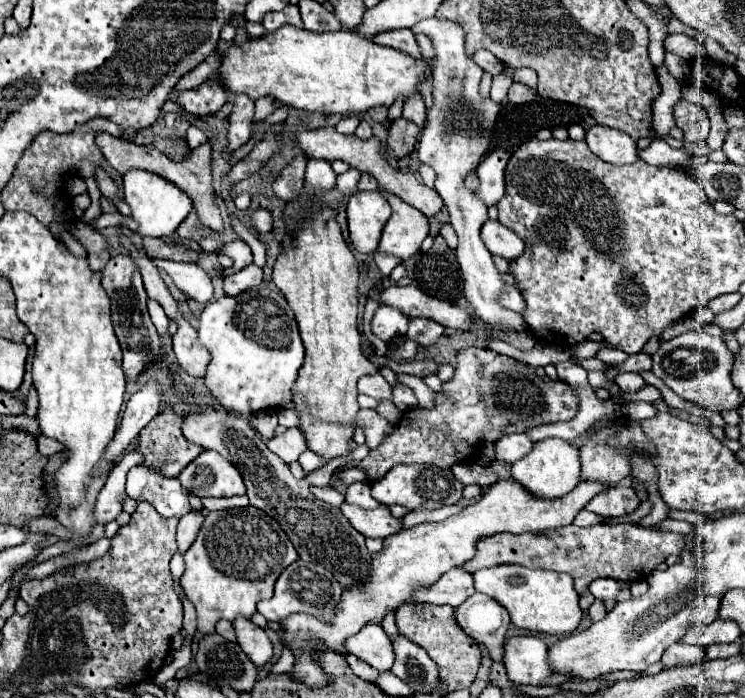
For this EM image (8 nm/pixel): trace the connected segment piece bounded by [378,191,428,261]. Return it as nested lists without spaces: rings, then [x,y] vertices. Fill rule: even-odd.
[[[384,193],[384,199],[392,207],[392,217],[388,219],[378,251],[396,255],[400,259],[410,259],[422,245],[428,235],[428,219],[408,203],[400,201],[400,197],[392,197],[392,193]]]

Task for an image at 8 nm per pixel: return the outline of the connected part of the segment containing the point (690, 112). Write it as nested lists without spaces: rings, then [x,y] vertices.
[[[678,101],[674,105],[674,117],[676,125],[684,131],[684,139],[690,143],[704,145],[708,131],[710,131],[710,121],[704,109],[696,107],[690,101]]]

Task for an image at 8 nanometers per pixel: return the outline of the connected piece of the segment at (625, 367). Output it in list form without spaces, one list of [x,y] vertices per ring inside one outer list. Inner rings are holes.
[[[640,351],[636,355],[630,355],[628,361],[620,363],[616,371],[606,371],[606,375],[608,375],[608,379],[614,379],[622,371],[636,371],[638,373],[638,371],[648,371],[650,367],[652,367],[652,357],[648,353],[644,353],[644,351]]]

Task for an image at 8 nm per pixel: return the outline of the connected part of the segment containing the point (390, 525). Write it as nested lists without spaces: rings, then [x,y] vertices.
[[[342,503],[340,505],[344,517],[352,523],[352,527],[356,531],[360,531],[364,537],[390,537],[394,533],[398,533],[402,529],[400,519],[392,517],[390,509],[384,505],[378,505],[372,511],[366,511],[358,505],[350,505],[350,503]]]

